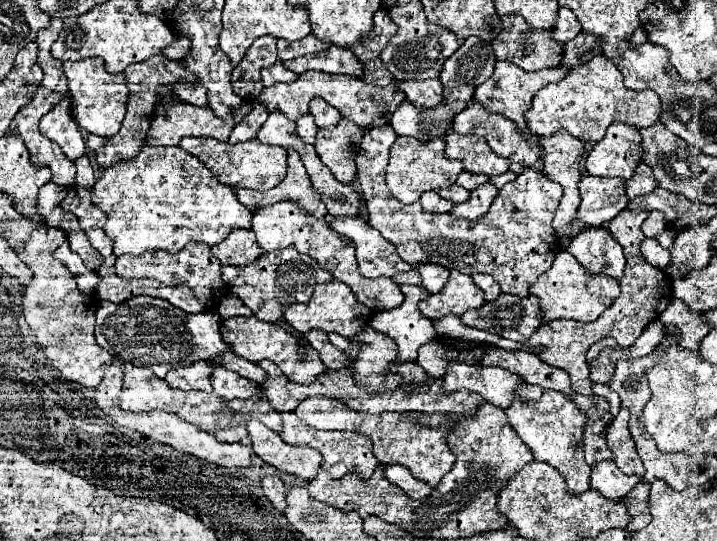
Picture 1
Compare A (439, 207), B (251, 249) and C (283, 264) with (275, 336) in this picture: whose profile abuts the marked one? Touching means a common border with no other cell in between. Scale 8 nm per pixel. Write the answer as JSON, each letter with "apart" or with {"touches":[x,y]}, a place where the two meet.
{"A":"apart","B":"apart","C":{"touches":[263,319]}}

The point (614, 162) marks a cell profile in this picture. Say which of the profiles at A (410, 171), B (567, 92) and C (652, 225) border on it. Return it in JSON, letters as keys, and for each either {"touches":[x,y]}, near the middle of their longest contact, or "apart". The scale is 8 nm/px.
{"A":"apart","B":{"touches":[617,121]},"C":"apart"}

